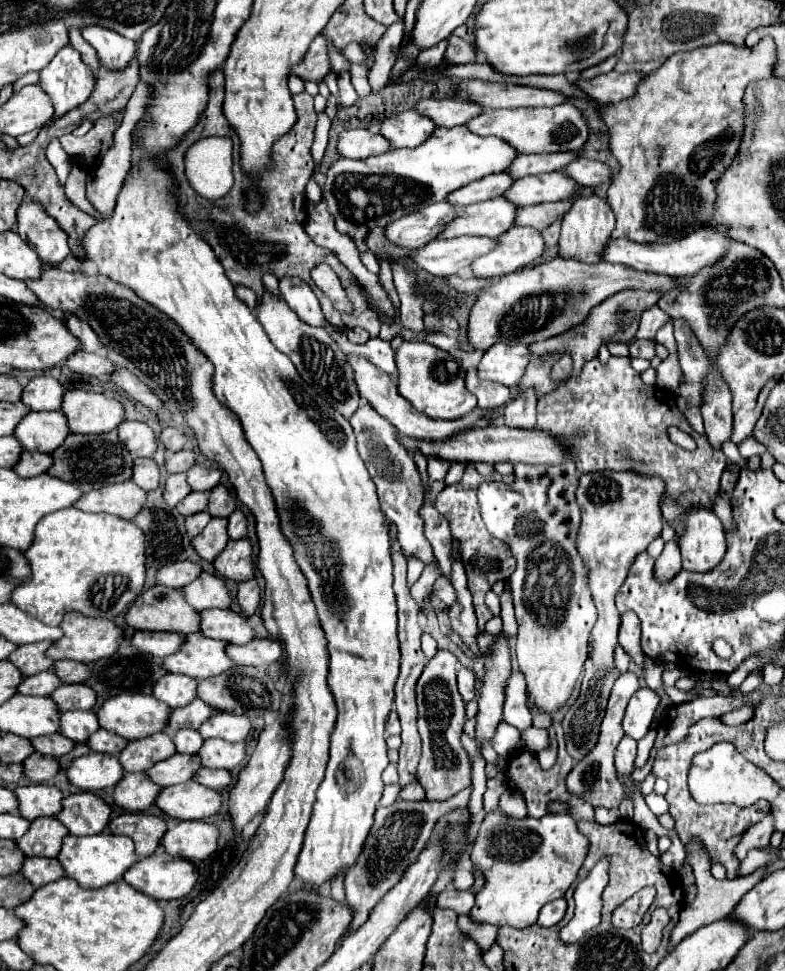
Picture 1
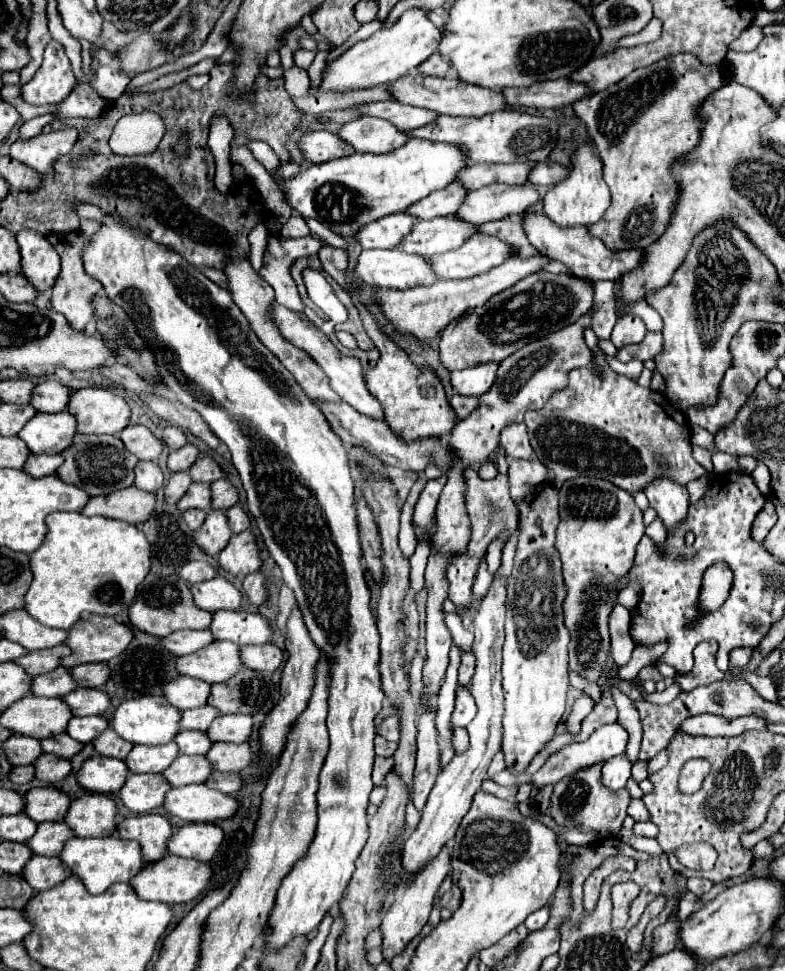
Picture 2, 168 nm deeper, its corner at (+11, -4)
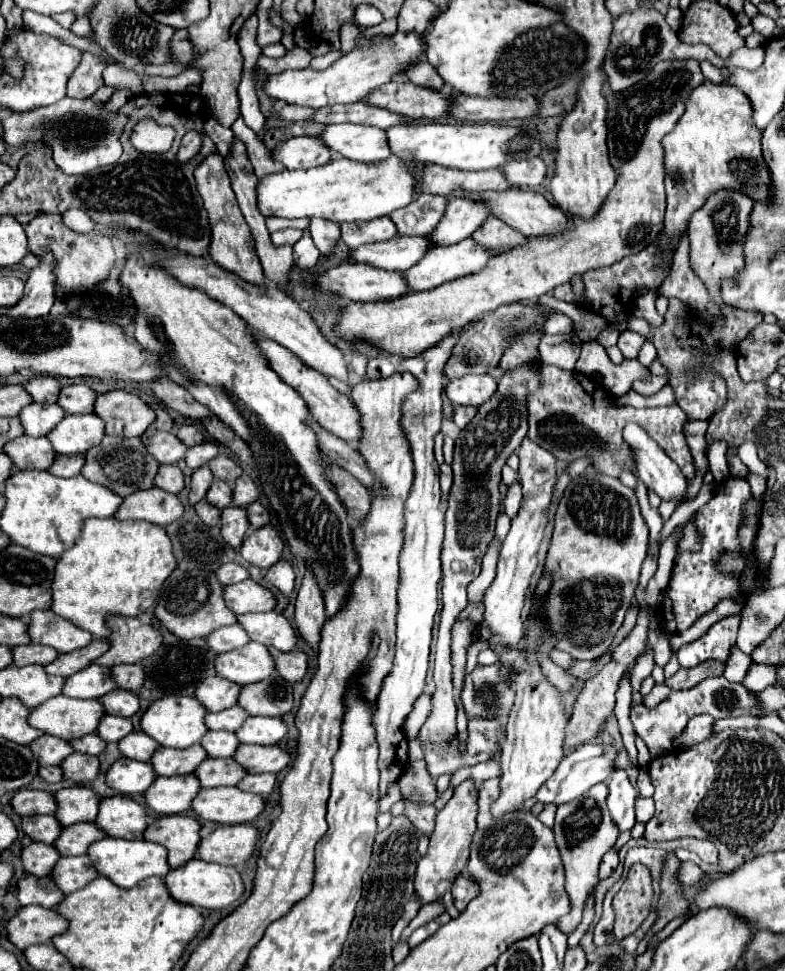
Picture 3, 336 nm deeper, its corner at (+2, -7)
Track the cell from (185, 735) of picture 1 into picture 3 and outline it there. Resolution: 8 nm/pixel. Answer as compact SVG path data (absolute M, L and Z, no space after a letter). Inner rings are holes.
M207 731L199 743L207 755L212 758L228 758L239 747L239 741L235 739L235 733L225 731Z

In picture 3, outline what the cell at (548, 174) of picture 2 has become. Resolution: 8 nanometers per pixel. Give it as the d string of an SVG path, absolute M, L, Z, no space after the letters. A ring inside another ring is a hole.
M525 159L521 163L503 165L503 173L515 187L519 185L523 189L533 189L539 187L547 177L547 165L543 163L543 159Z

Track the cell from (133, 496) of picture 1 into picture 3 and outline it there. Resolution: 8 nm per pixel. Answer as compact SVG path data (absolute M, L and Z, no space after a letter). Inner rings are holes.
M153 487L151 491L137 491L129 495L119 505L119 511L113 515L115 519L141 519L159 527L179 519L183 515L183 505L177 495L161 491Z

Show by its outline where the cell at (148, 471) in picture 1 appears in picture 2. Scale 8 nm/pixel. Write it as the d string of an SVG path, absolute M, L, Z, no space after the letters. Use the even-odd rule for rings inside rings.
M140 462L136 466L136 480L134 486L146 492L156 492L164 484L164 474L158 462Z

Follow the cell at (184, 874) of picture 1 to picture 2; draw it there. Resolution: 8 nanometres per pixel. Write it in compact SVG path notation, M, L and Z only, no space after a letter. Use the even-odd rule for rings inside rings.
M168 854L166 858L162 858L158 862L146 864L144 870L138 876L134 876L134 880L130 880L130 884L134 884L134 890L138 892L138 896L142 900L158 900L158 902L166 902L166 904L180 904L180 902L190 902L198 894L202 894L202 890L210 882L210 878L212 878L212 868L206 862Z

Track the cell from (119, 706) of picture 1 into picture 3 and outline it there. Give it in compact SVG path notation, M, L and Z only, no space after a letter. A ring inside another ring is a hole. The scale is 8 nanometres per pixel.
M167 695L167 697L151 703L151 707L141 715L139 725L141 725L141 731L145 735L149 735L151 739L155 739L159 745L169 743L169 745L163 745L163 747L185 749L185 747L191 747L191 745L199 743L199 739L207 733L203 715L205 715L205 707L195 697Z

